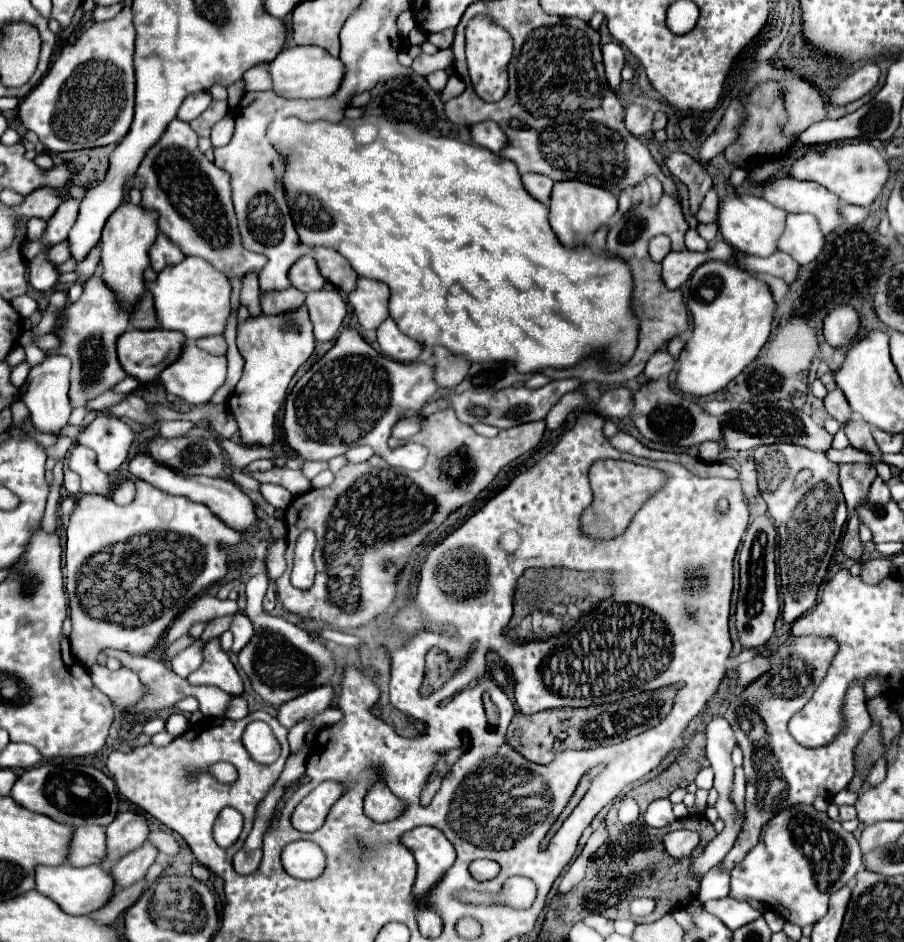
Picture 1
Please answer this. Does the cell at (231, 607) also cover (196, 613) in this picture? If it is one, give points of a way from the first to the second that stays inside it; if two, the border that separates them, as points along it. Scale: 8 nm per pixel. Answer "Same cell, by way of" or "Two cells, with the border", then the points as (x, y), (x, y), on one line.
Same cell, by way of (226, 607)

